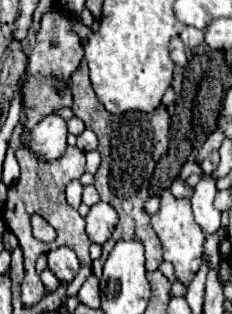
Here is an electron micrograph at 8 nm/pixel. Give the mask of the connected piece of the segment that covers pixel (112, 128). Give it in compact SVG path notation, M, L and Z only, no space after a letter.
M82 59L78 71L72 75L72 95L74 95L74 105L72 111L78 119L84 121L86 129L92 129L98 137L98 153L102 155L102 165L96 171L96 183L94 187L100 193L100 199L108 205L114 207L118 213L118 225L112 237L102 245L102 257L92 263L92 272L99 279L102 277L104 261L116 241L124 237L136 237L142 241L146 247L146 269L156 271L160 267L162 259L162 243L158 235L154 233L150 225L150 215L144 209L144 203L148 199L148 181L152 177L156 161L168 151L168 141L170 141L170 117L164 105L158 105L152 113L122 113L122 115L112 115L104 109L104 105L98 101L90 77L88 77L87 61Z

